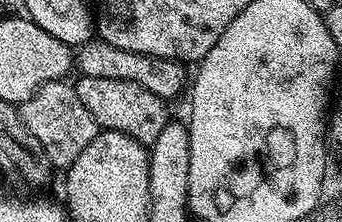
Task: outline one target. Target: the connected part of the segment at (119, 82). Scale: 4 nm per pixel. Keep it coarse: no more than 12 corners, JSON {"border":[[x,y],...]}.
{"border":[[124,79],[73,82],[99,130],[149,147],[172,120],[167,102]]}

